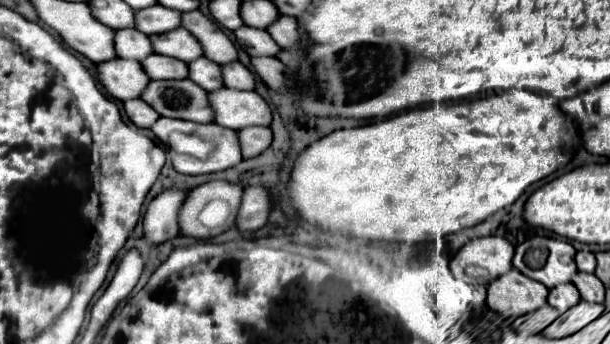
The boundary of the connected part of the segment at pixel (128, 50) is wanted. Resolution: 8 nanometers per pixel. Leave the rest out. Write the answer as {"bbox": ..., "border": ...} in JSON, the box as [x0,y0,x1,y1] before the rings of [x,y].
{"bbox":[115,28,153,62],"border":[[[125,28],[125,30],[115,32],[115,52],[119,58],[131,58],[131,60],[141,62],[149,54],[153,54],[153,48],[147,34],[135,28]]]}

